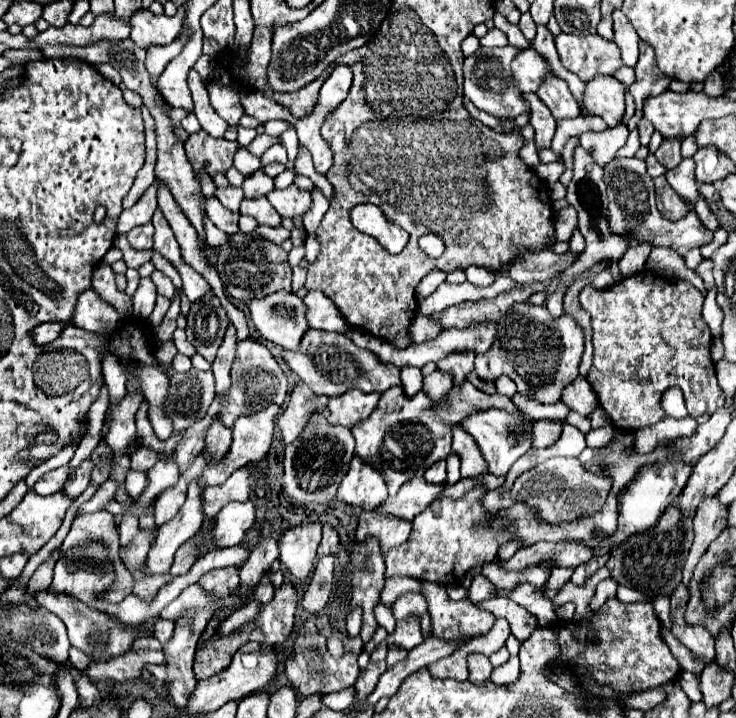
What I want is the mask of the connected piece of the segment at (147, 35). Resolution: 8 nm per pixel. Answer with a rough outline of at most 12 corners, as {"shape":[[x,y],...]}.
{"shape":[[187,3],[173,18],[139,10],[131,40],[143,50],[171,44],[181,32]]}

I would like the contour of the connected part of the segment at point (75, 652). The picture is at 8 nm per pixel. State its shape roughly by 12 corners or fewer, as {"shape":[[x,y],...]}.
{"shape":[[71,648],[69,662],[77,670],[85,670],[87,656],[79,648]]}

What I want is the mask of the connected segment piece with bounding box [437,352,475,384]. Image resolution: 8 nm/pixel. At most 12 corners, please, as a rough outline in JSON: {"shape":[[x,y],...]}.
{"shape":[[455,352],[439,360],[439,370],[455,374],[455,384],[473,370],[475,352]]}

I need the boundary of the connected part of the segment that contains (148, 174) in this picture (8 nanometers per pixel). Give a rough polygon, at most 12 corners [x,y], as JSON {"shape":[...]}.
{"shape":[[141,106],[147,136],[147,160],[131,190],[123,208],[131,208],[139,196],[155,182],[155,124]]}

